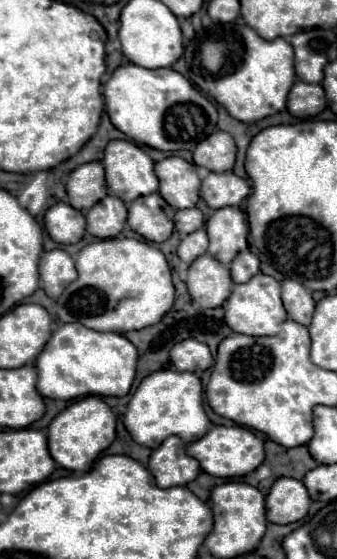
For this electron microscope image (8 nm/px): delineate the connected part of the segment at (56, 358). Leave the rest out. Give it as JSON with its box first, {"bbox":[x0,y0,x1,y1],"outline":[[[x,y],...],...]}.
{"bbox":[35,323,137,399],"outline":[[[65,323],[45,343],[35,361],[39,381],[37,393],[49,399],[77,399],[87,395],[99,397],[123,397],[129,393],[135,379],[137,349],[119,333],[97,333],[85,325]]]}

